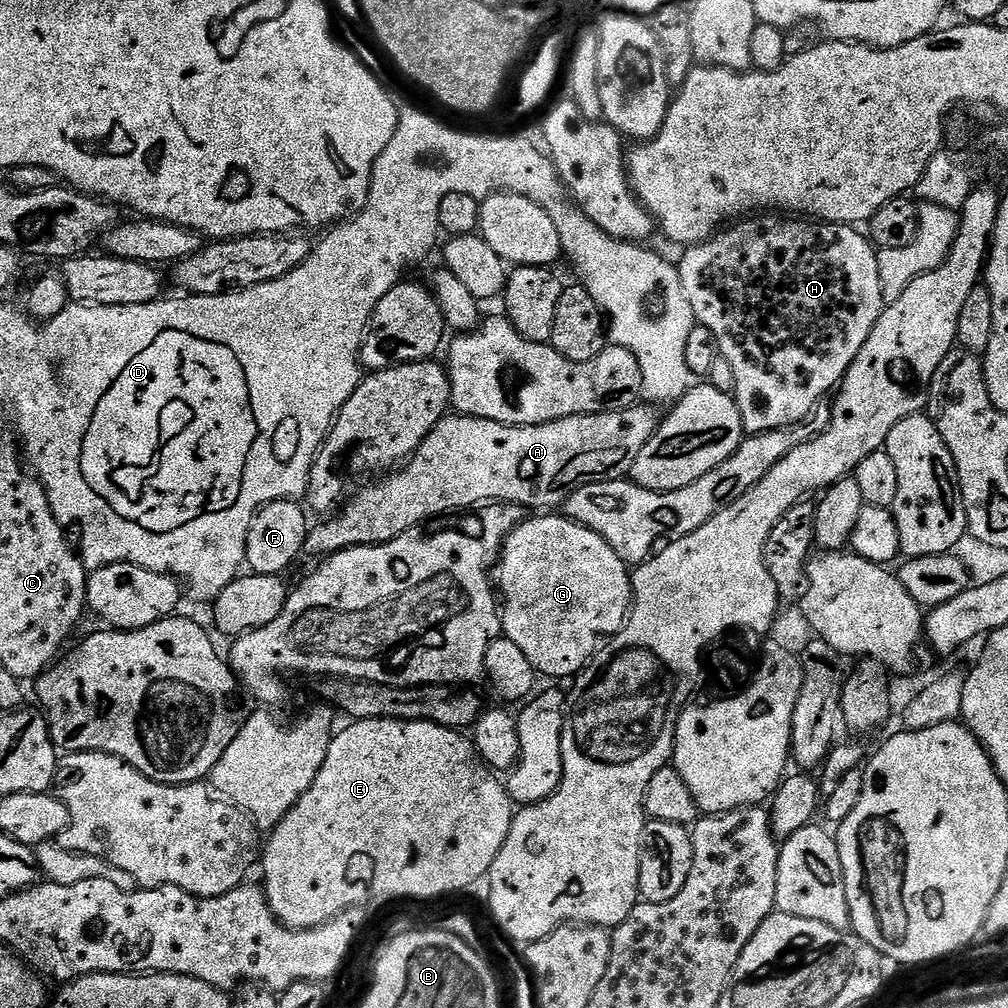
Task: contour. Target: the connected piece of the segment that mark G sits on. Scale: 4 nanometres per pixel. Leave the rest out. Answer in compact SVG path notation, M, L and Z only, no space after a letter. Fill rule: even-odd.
M536 514L533 518L525 519L523 524L518 525L514 531L509 534L508 539L504 541L502 555L498 561L498 572L500 568L500 584L498 580L498 592L502 597L502 632L526 658L535 666L537 673L544 676L569 676L575 677L588 667L593 656L596 655L605 638L611 638L624 627L625 620L628 619L629 611L634 603L632 594L632 578L630 575L629 565L614 554L614 550L609 546L602 537L594 530L586 526L577 524L575 520L569 520L563 514Z

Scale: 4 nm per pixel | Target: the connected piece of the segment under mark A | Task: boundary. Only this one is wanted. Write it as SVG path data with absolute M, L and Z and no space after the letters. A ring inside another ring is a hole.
M640 402L618 412L571 416L549 424L523 426L499 424L477 416L445 415L444 419L432 427L432 432L420 443L416 453L403 467L385 475L388 477L378 481L373 488L366 489L360 500L349 499L335 515L325 519L328 520L325 524L320 524L317 528L315 525L305 540L304 552L307 555L320 556L316 558L327 558L333 552L341 552L344 548L357 548L363 544L385 544L398 538L406 530L423 525L433 518L440 518L457 510L471 509L468 508L471 504L480 506L485 502L503 502L521 504L526 510L555 509L552 507L555 504L556 507L563 505L575 488L607 480L625 479L631 473L638 454L642 454L642 446L650 442L657 430L658 415L656 416L655 411L657 412L655 407Z

